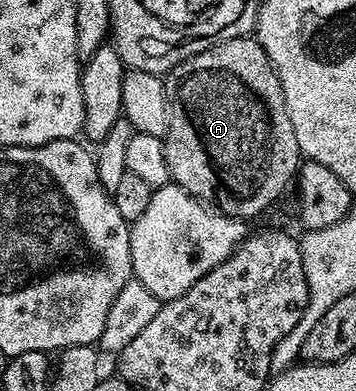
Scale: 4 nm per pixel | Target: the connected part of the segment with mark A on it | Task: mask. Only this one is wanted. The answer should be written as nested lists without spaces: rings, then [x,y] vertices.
[[[247,36],[245,38],[224,40],[204,52],[184,60],[175,70],[165,75],[164,85],[166,87],[166,100],[170,107],[170,115],[168,116],[166,137],[162,139],[162,143],[164,144],[164,160],[168,160],[170,182],[175,186],[184,188],[199,202],[217,208],[230,218],[251,220],[250,218],[256,217],[257,214],[264,213],[285,192],[286,185],[289,182],[291,185],[295,181],[300,165],[300,155],[296,144],[296,132],[292,129],[292,116],[288,116],[288,108],[284,100],[284,92],[280,88],[280,80],[276,76],[274,66],[268,60],[268,56],[258,42],[257,37]]]

